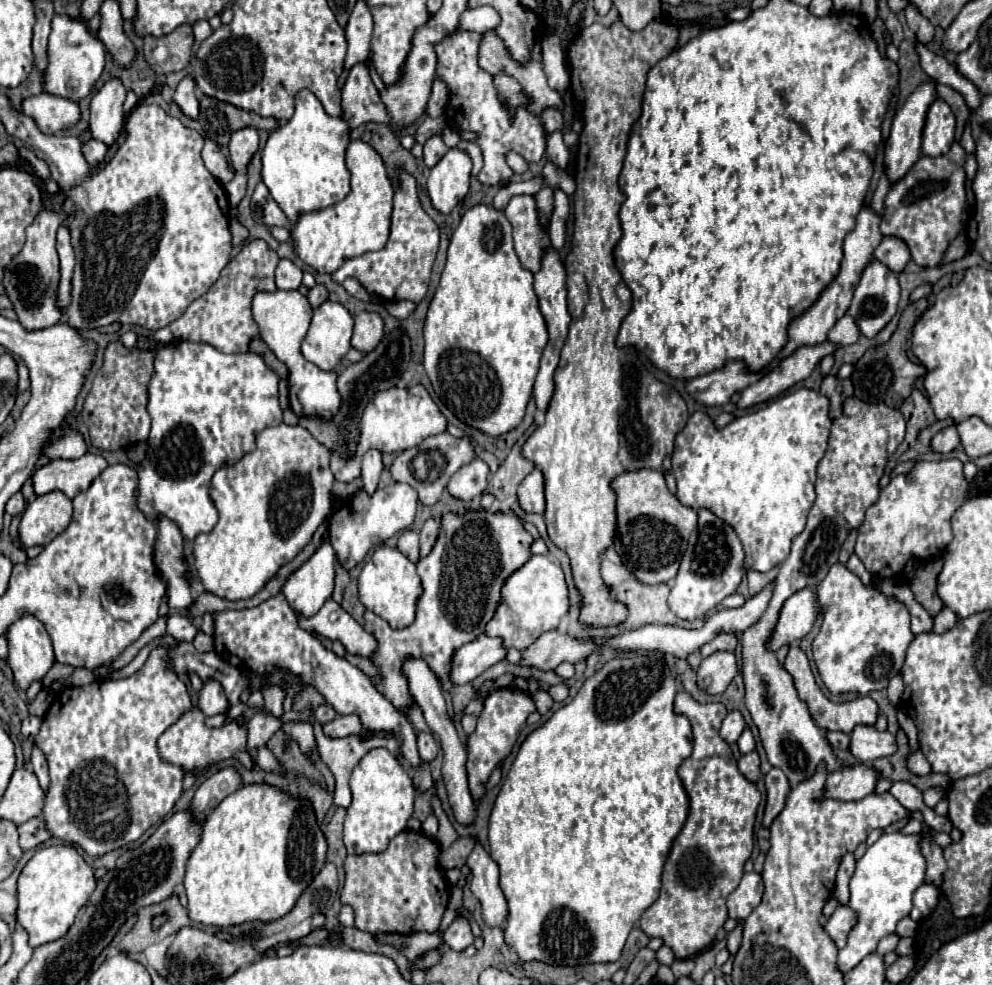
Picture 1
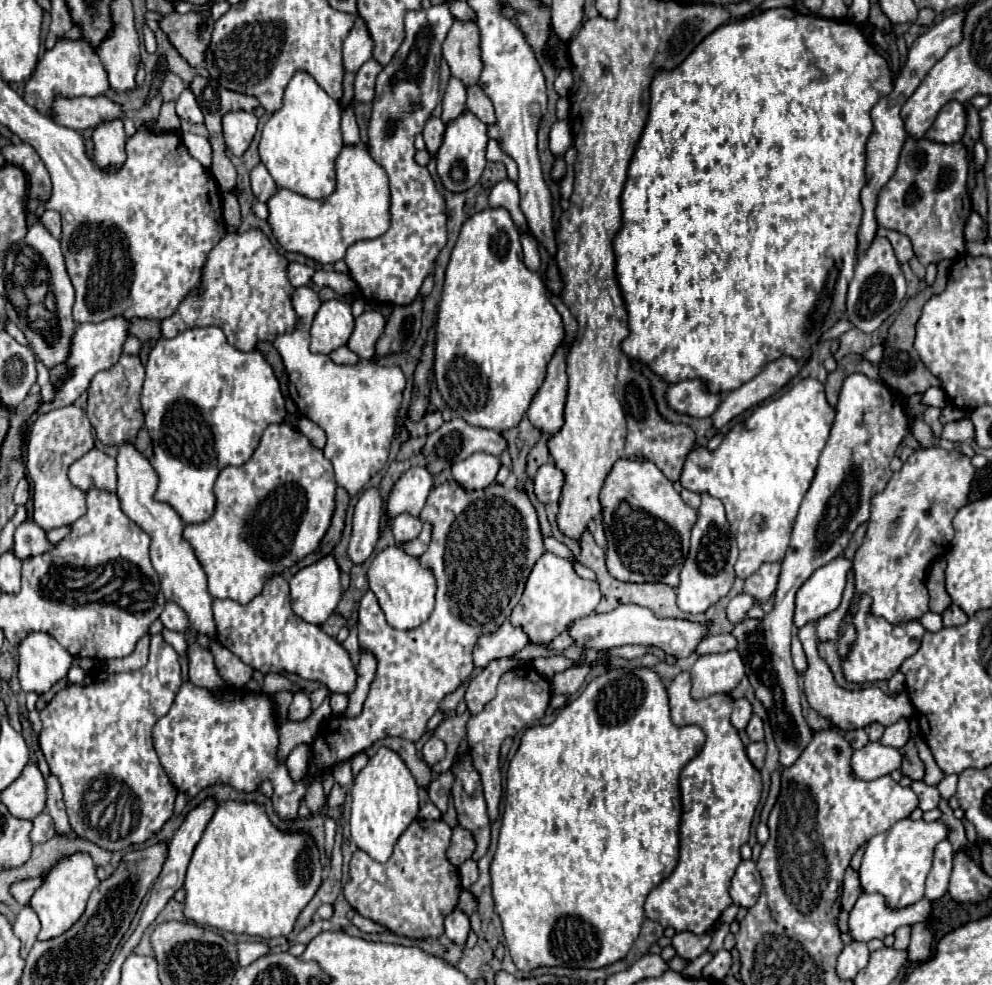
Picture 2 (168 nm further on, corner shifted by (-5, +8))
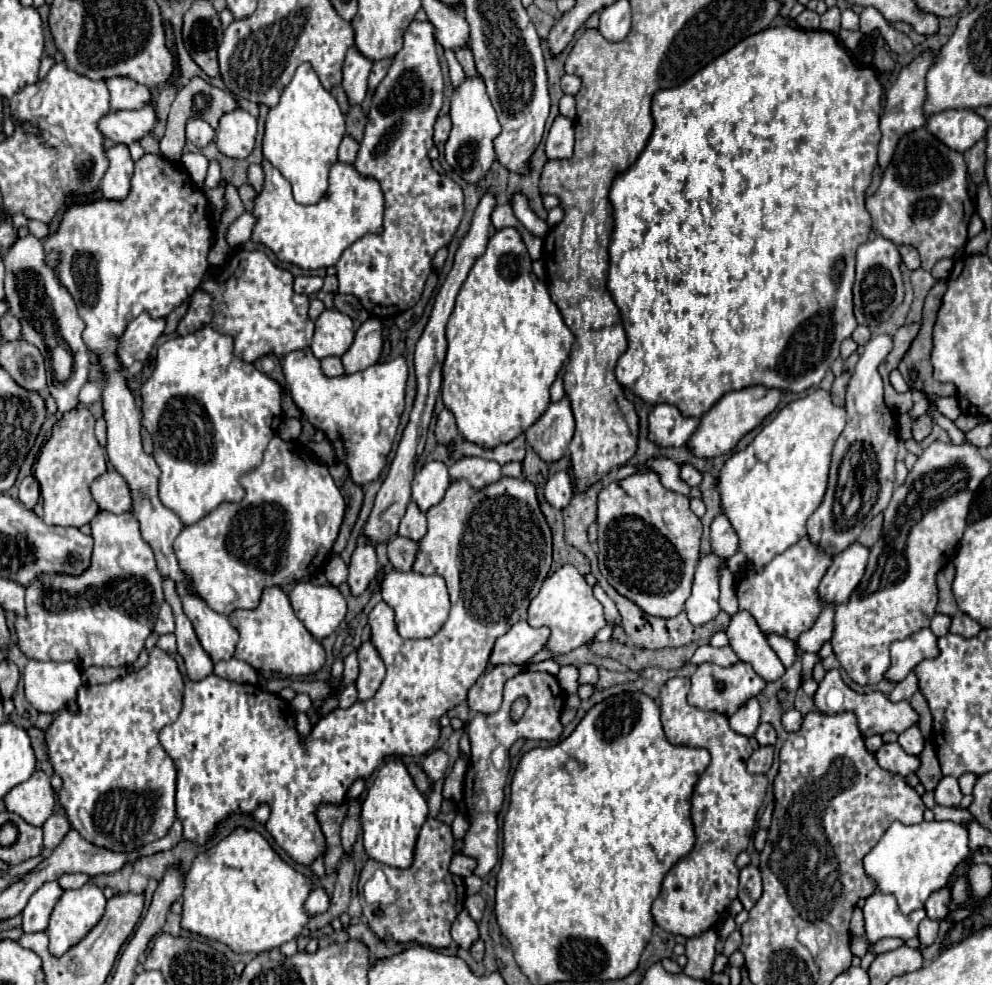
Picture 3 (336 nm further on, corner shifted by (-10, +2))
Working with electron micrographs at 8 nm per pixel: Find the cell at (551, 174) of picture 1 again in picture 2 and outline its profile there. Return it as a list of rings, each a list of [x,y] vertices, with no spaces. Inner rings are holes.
[[[557,120],[551,126],[551,134],[549,134],[549,150],[555,156],[563,156],[573,144],[573,134],[571,125],[568,120]]]

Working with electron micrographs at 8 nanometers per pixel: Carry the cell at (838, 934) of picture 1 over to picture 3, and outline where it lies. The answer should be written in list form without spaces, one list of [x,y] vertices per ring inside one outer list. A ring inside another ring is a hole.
[[[874,892],[866,898],[864,910],[864,938],[868,944],[876,944],[882,938],[914,938],[918,924],[926,916],[926,910],[914,910],[902,914],[892,894]]]

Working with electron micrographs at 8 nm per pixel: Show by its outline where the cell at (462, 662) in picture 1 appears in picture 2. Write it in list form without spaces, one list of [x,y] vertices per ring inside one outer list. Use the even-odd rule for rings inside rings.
[[[509,620],[493,634],[481,636],[473,648],[473,662],[477,668],[485,668],[491,660],[515,656],[529,644],[529,636],[523,628],[513,626]]]

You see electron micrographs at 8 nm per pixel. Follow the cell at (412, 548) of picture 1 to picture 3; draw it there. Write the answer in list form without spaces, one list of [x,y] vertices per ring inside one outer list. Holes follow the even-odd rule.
[[[410,502],[404,518],[400,520],[398,536],[410,538],[410,540],[422,540],[424,534],[426,534],[426,516],[424,516],[424,512],[418,510],[418,506],[414,502]]]

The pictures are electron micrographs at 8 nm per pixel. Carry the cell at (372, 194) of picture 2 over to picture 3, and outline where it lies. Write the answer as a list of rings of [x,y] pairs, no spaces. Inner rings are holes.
[[[264,160],[262,168],[266,172],[266,182],[264,190],[256,196],[254,204],[254,216],[258,216],[258,222],[254,226],[252,240],[268,246],[278,260],[292,262],[304,270],[328,268],[334,266],[342,252],[358,238],[382,232],[382,186],[378,186],[374,178],[358,174],[358,170],[354,170],[352,164],[336,162],[330,168],[330,188],[326,196],[314,206],[298,204],[292,198],[288,180],[270,162]]]

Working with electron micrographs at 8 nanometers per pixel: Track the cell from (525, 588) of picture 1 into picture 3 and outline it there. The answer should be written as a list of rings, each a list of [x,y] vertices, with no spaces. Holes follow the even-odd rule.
[[[566,564],[542,582],[538,596],[530,602],[528,608],[528,624],[550,628],[550,638],[546,646],[530,660],[530,662],[542,662],[548,658],[570,654],[574,648],[592,642],[594,634],[606,626],[606,620],[604,620],[604,606],[594,598],[592,588],[586,584],[582,574],[574,566]]]

